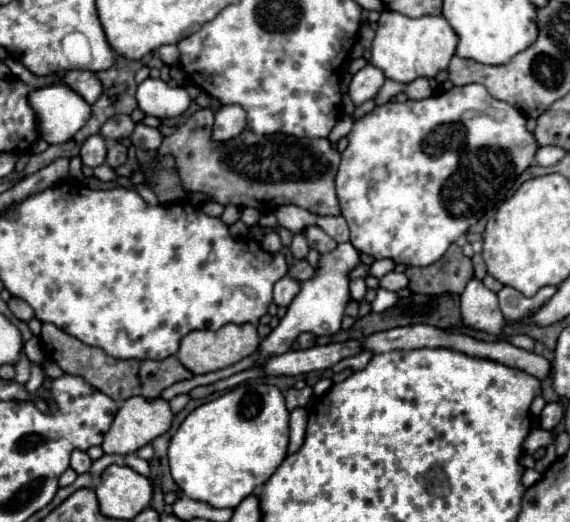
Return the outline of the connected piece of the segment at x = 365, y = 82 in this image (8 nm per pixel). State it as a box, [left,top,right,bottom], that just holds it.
[349,65,385,107]

